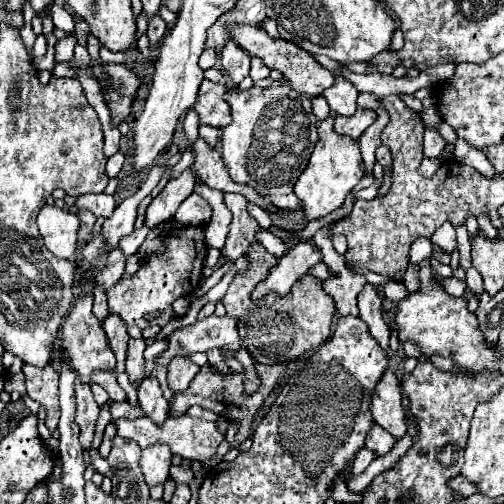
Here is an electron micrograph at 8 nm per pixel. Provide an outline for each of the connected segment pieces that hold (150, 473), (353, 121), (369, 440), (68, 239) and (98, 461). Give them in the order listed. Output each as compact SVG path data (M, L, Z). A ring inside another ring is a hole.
M158 444L158 446L142 450L140 468L142 468L142 474L144 474L146 484L150 488L158 486L158 484L164 484L164 480L168 478L170 462L172 462L172 452L170 452L168 446Z
M358 108L354 116L336 116L334 120L334 128L336 132L340 134L346 134L346 136L352 136L354 140L358 140L358 136L376 120L376 112L374 110L364 110L364 108Z
M374 424L366 436L366 448L376 452L376 456L386 454L394 446L394 442L396 442L396 438L390 436L386 430L382 430L378 424Z
M44 206L36 218L46 248L58 258L72 258L76 252L78 216L58 206Z
M90 447L87 453L90 456L92 466L94 466L102 476L110 476L108 461L100 455L99 450Z

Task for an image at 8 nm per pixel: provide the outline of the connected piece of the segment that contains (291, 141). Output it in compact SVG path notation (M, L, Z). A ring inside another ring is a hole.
M284 82L266 90L230 90L228 104L232 108L232 124L222 130L222 160L230 178L268 196L280 210L302 212L302 204L292 188L316 144L316 116L312 114L310 98Z

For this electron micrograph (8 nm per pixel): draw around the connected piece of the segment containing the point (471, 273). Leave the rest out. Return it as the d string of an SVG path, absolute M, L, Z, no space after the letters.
M473 266L466 271L466 284L467 288L471 290L473 295L479 300L484 291L483 279Z

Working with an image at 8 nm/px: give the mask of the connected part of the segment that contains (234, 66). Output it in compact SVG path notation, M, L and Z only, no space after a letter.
M232 40L224 44L224 48L220 50L220 60L222 60L222 68L226 70L226 74L234 84L242 82L250 72L252 56Z

